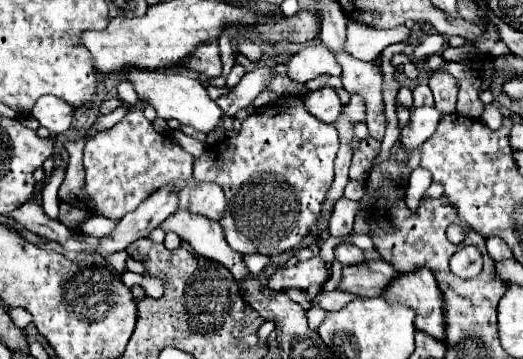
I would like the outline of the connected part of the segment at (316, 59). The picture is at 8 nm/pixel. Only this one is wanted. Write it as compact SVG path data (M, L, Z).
M304 46L298 54L294 54L286 64L286 74L294 82L306 84L308 80L314 80L322 74L328 76L340 76L342 68L336 60L336 54L330 52L330 48L320 46Z

